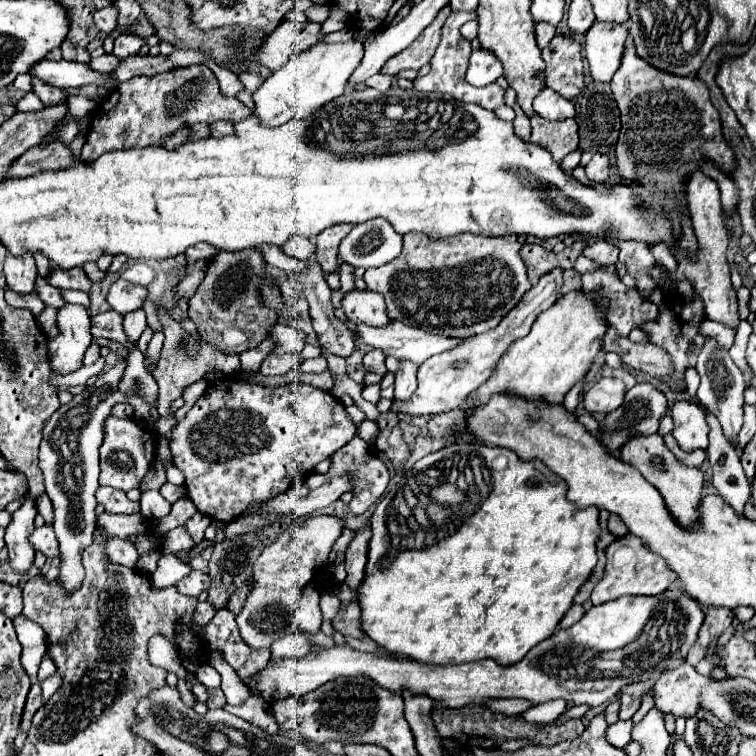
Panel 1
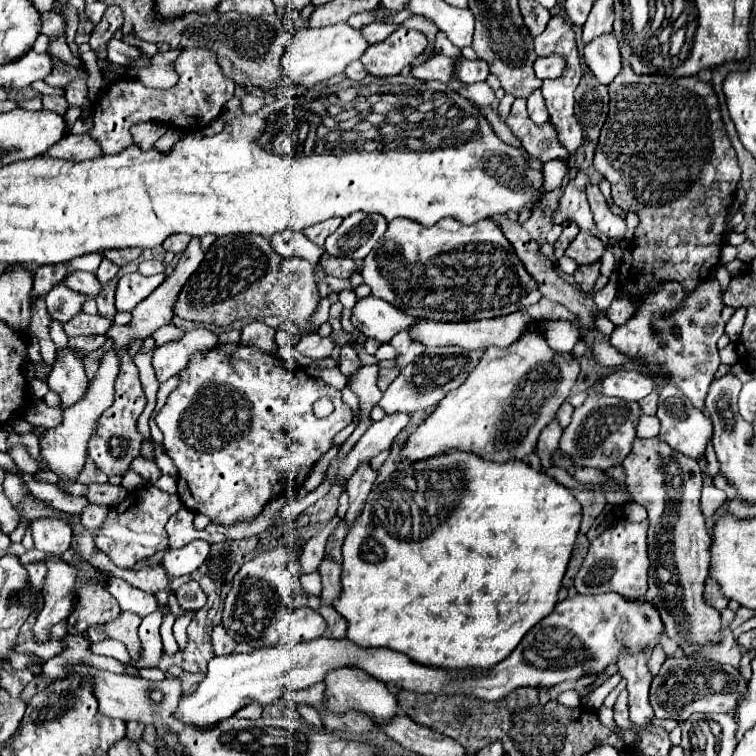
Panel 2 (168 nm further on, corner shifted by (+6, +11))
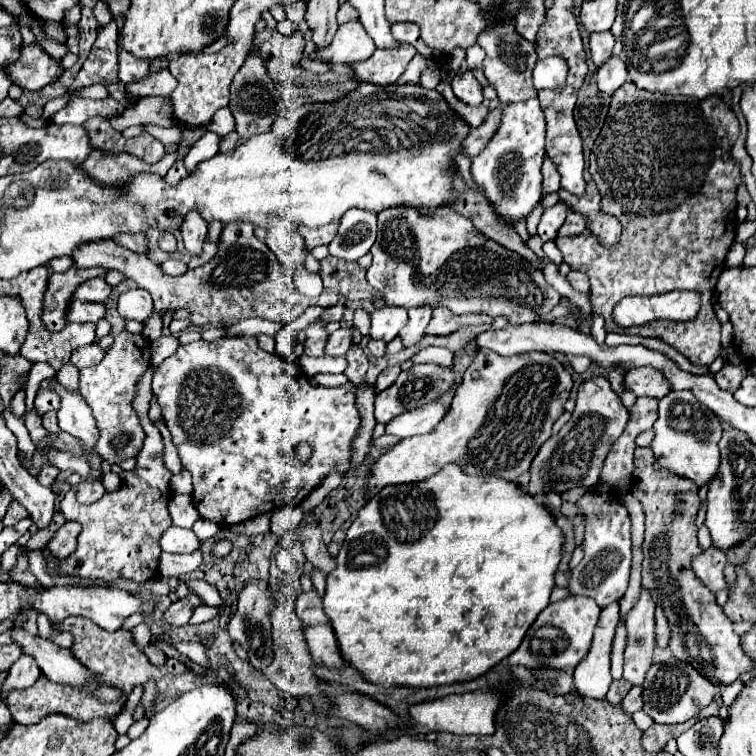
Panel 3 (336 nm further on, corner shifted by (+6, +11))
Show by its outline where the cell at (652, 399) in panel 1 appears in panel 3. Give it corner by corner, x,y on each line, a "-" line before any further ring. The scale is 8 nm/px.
598,375
598,377
590,377
586,381
582,381
582,385
578,387
578,397
576,397
576,407
574,413
570,417
570,421
560,429
558,435
552,435
538,451
538,455
532,461
530,467
530,485
528,485
528,493
530,495
542,495
546,491
566,491
572,487
592,487
598,483
600,477
600,469
602,463
608,455
608,449
612,447
612,443
624,433
626,425
628,425
628,417
630,413
626,411
626,407
620,401
620,395
610,387
610,381
606,381
606,377

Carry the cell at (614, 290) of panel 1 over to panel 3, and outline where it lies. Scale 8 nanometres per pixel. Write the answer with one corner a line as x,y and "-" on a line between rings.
570,271
566,279
570,281
570,285
572,285
576,291
582,291
582,293
584,293
584,291
590,287
588,275
584,275
584,273
580,273
580,271

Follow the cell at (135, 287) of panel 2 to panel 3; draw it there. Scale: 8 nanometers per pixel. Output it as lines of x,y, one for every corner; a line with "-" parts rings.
128,289
118,297
118,313
122,319
146,321
152,315
152,297
146,289

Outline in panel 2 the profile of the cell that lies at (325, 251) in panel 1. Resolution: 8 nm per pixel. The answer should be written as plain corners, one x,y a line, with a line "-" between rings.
334,217
334,219
322,221
320,225
312,225
312,227
304,229
302,233
304,233
312,243
316,243
316,245
324,245
326,237
328,237
330,233
334,233
334,231
338,229
338,225
340,225
340,223
342,223
342,219
340,219
340,217

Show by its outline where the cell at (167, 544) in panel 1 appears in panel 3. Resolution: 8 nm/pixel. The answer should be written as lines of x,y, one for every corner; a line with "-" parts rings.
168,527
160,539
160,547
166,553
192,553
200,547
200,539
194,535
192,529
182,529
182,527

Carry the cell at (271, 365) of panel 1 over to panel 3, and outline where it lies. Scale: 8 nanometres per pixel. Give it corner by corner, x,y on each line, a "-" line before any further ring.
338,329
338,331
334,331
334,333
328,337
324,355
330,355
330,357
344,355
344,353
348,351
350,343
352,343
352,331
350,331
350,329

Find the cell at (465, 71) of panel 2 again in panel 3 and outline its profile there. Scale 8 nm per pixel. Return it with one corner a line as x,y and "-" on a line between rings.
472,71
456,75
452,81
452,89
454,89
454,95
468,105
480,105
484,99
482,97
482,85
472,75

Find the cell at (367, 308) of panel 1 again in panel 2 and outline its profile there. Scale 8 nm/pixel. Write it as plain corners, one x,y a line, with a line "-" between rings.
372,295
358,301
352,309
352,323
358,327
358,331
380,343
388,343
398,331
408,329
416,321
420,319
410,317
394,305
380,301

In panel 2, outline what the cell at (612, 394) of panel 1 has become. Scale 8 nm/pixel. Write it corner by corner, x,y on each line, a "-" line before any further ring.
618,369
602,379
602,393
608,397
620,397
628,401
640,401
656,387
650,373
638,369

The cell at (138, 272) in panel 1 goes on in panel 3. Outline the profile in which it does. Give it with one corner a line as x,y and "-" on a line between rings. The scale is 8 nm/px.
168,259
168,261
164,261
164,263
160,265
160,269
162,269
162,273
166,273
166,275
182,275
182,273
188,271
188,267
186,267
180,259

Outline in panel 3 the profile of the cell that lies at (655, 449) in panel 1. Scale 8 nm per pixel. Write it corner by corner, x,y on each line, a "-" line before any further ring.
636,447
634,453
634,475
632,475
632,495
642,503
644,515
646,515
646,533
642,543
642,587
652,593
652,601
656,607
664,609
664,615
670,623
670,651
676,659
690,663
694,669
698,669
704,677
730,685
734,679
738,679
744,671
750,671
754,667
754,661
744,655
740,647
740,635
734,633
732,621
724,615
724,611
718,607
716,597
710,593
710,589
692,573
692,557
700,555
704,549
700,547
696,533
696,515
698,515
698,489
688,481
686,477
672,477
672,473
664,473
664,469
656,469
656,457
650,447

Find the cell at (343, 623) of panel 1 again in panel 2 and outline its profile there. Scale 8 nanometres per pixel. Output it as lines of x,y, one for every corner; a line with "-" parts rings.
324,557
318,573
322,577
322,601
334,603
340,595
340,563
336,563
330,557

